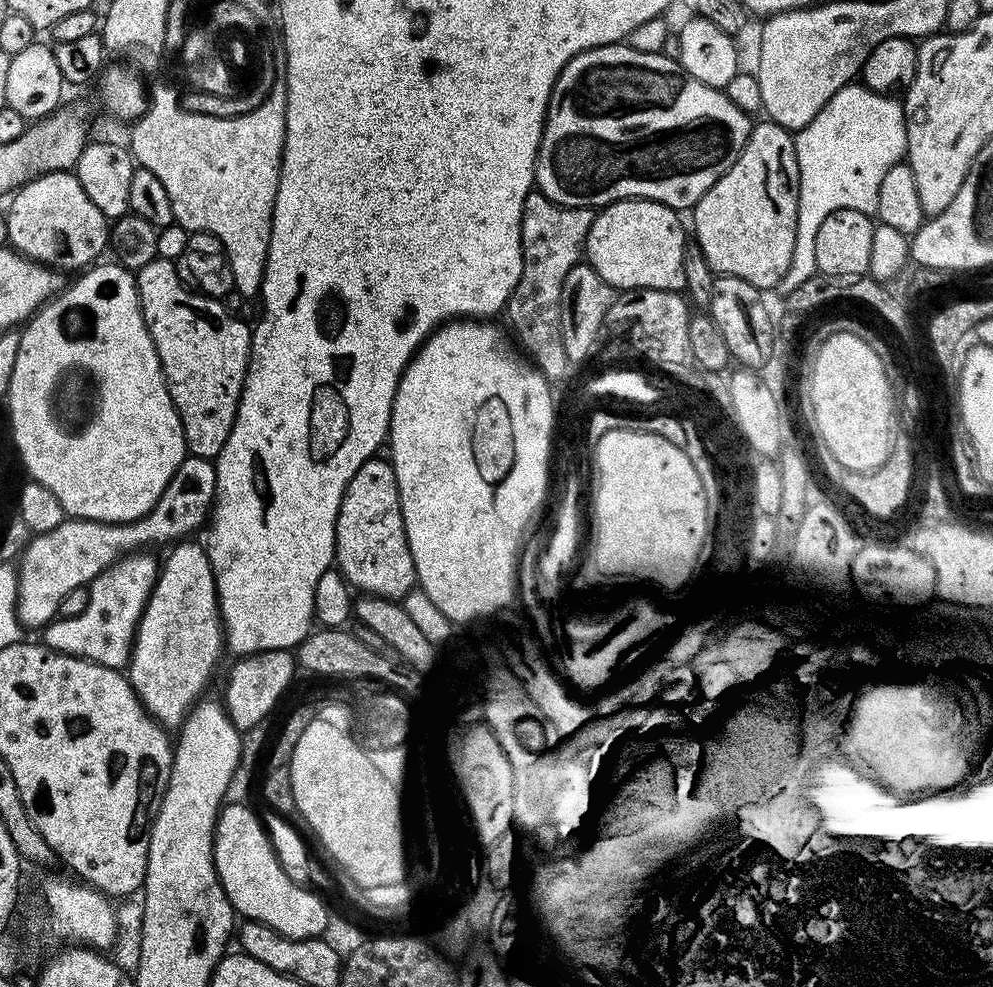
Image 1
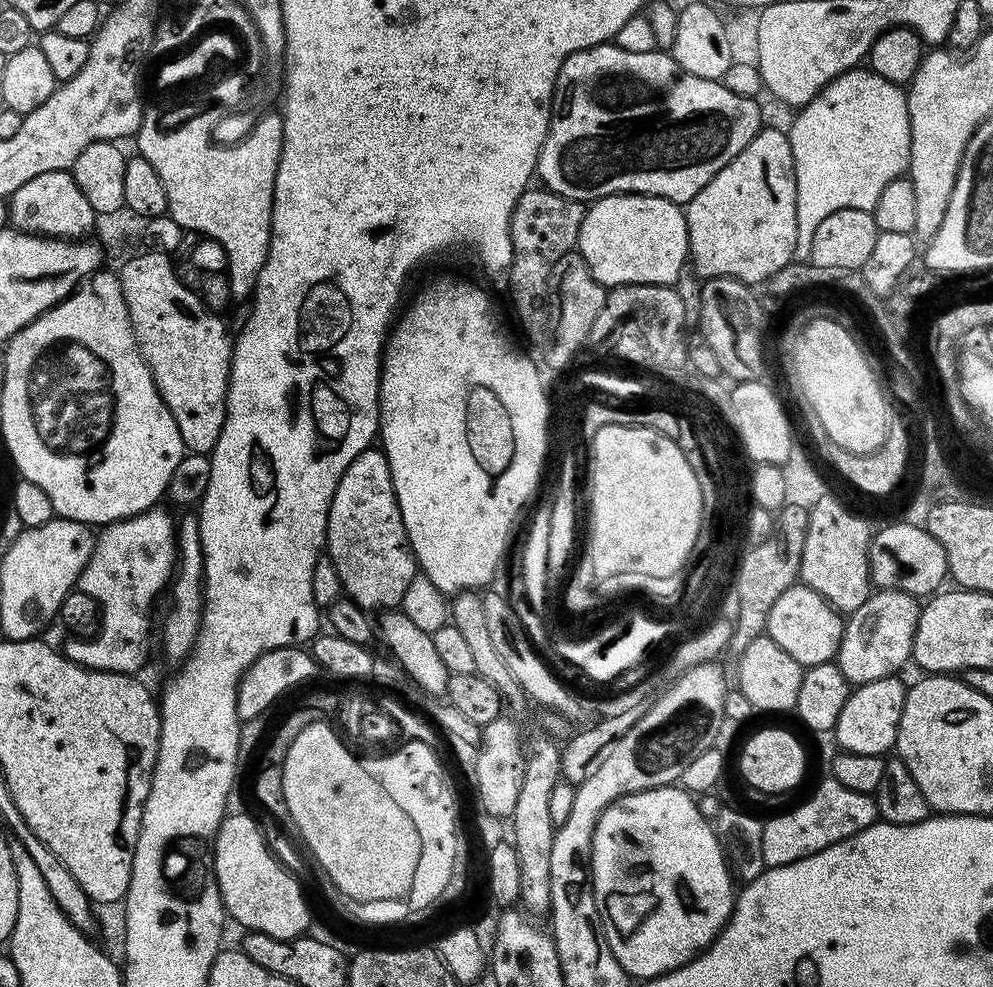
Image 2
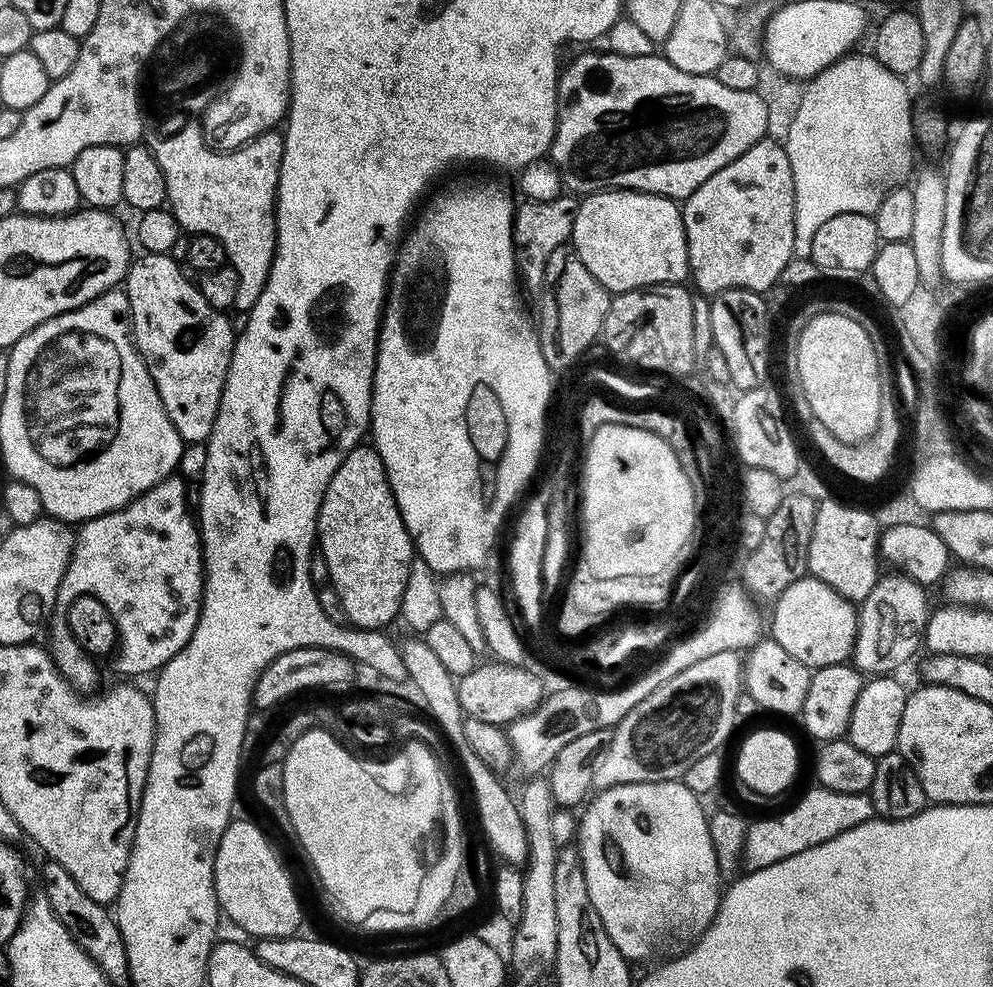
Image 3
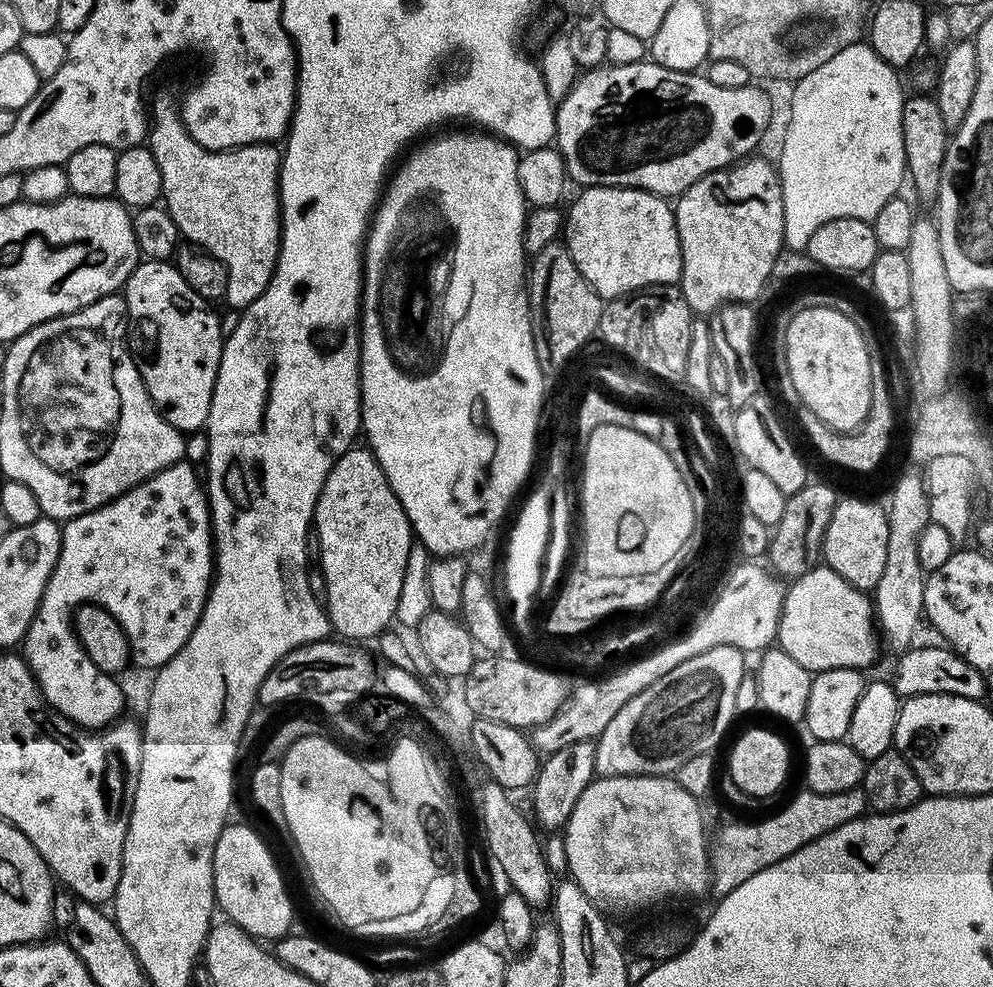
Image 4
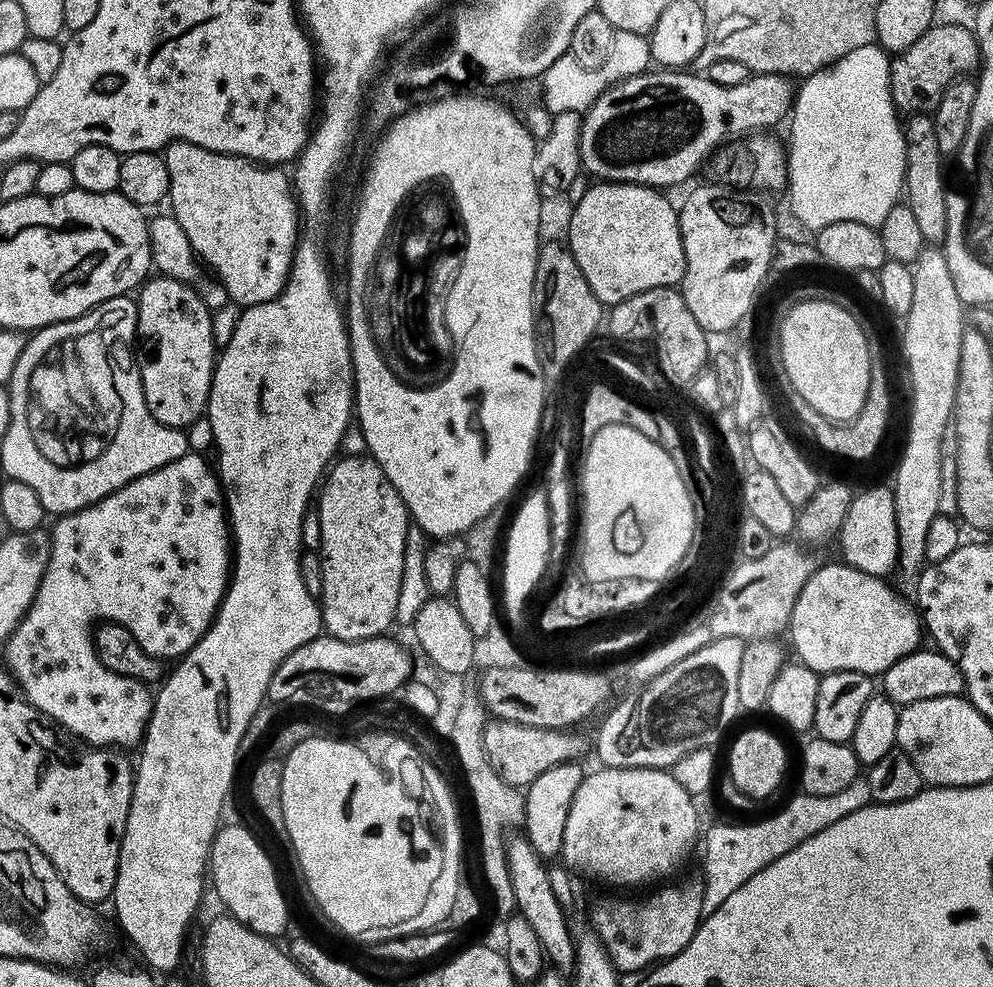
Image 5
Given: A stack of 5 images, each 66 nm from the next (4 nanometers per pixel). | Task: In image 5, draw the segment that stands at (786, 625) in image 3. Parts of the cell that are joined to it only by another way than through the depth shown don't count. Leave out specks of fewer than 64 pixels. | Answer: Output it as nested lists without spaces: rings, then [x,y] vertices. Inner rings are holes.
[[[843,562],[821,563],[806,586],[802,586],[788,619],[786,636],[792,639],[795,659],[818,674],[854,671],[876,678],[906,654],[917,651],[921,647],[920,632],[922,636],[922,621],[917,609],[909,601],[908,605],[888,582]]]

